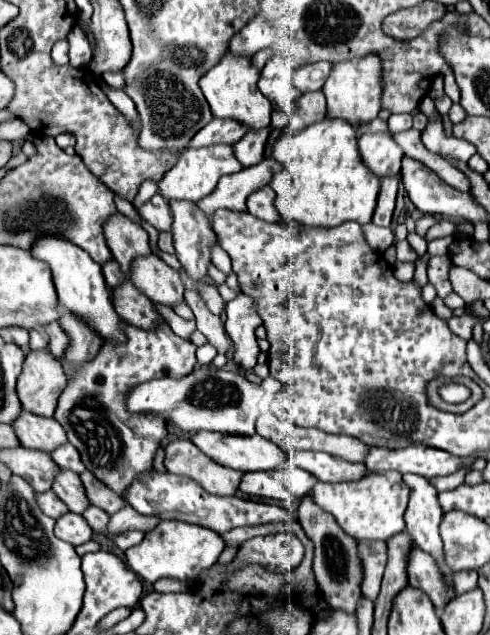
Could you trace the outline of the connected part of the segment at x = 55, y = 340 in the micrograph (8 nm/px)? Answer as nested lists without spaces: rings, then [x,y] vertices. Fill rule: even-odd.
[[[53,322],[53,326],[45,326],[45,332],[49,334],[49,350],[55,358],[61,360],[61,350],[65,350],[65,334],[61,334],[57,322]]]

